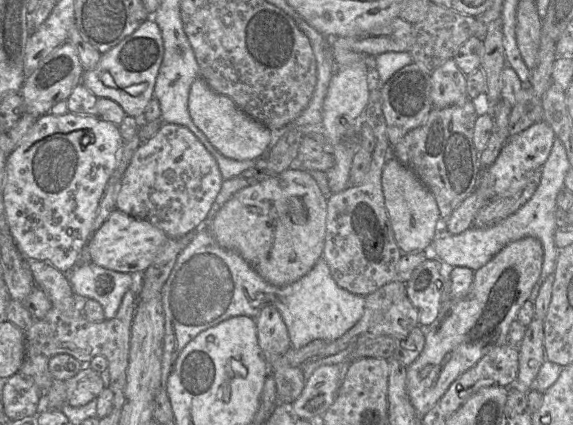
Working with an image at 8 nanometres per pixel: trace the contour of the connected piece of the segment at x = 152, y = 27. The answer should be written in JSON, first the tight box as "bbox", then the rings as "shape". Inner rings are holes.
{"bbox":[82,17,164,119],"shape":[[[149,17],[131,35],[103,53],[97,66],[84,71],[82,84],[98,98],[117,102],[126,115],[143,119],[149,101],[154,97],[156,78],[163,61],[164,45],[158,24]]]}

